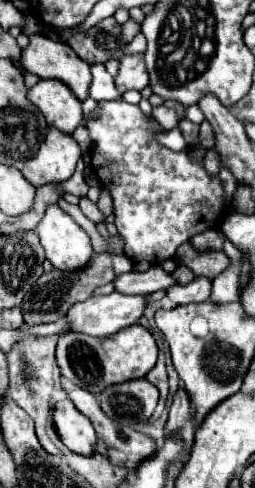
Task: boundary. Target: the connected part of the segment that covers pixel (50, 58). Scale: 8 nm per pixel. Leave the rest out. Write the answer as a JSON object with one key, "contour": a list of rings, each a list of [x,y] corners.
{"contour":[[[33,34],[29,36],[29,46],[21,52],[21,66],[39,78],[57,78],[65,82],[77,98],[87,98],[91,82],[89,64],[81,62],[69,44],[55,42],[45,34]]]}

